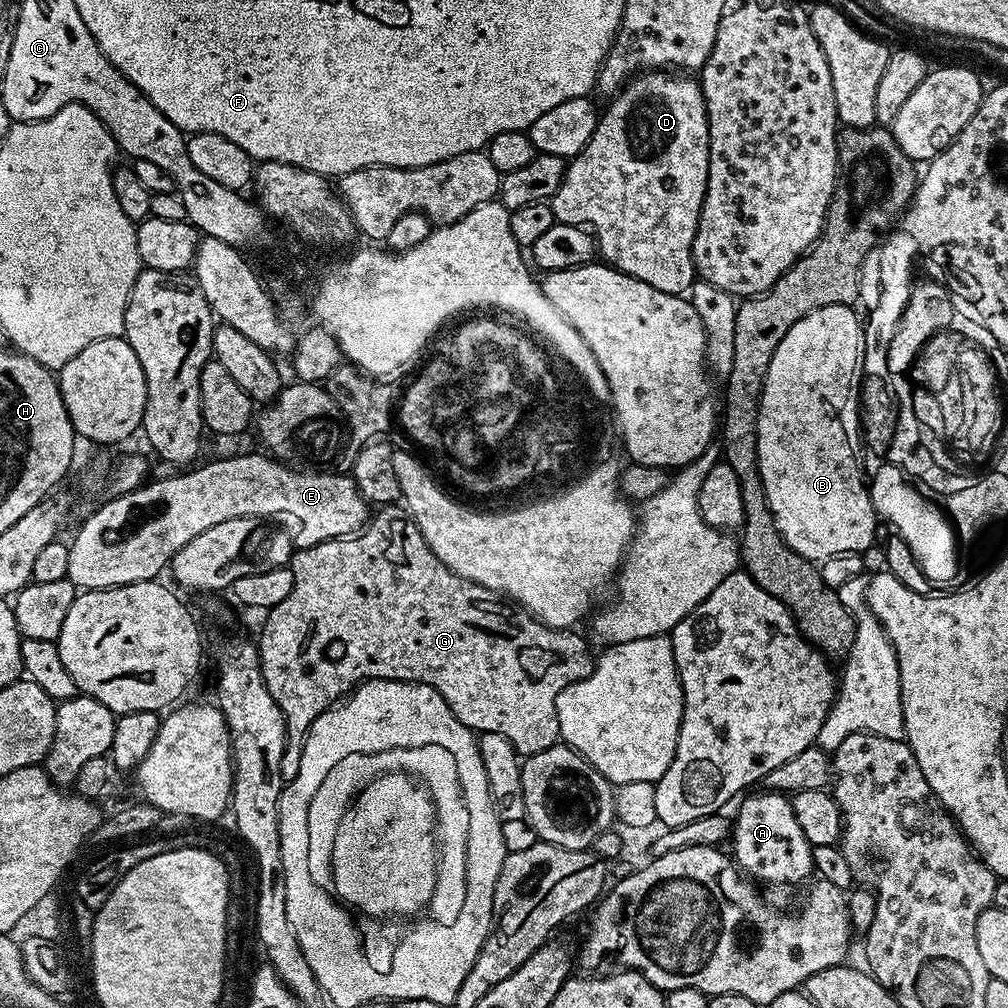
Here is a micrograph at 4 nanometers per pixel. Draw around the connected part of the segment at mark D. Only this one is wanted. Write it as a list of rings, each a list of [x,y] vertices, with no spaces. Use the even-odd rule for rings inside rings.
[[[637,74],[631,77],[628,83],[611,97],[612,105],[605,112],[603,109],[599,113],[596,129],[590,142],[586,142],[583,150],[567,161],[562,186],[558,186],[558,190],[552,195],[550,201],[557,224],[578,224],[591,229],[599,255],[611,267],[618,269],[619,272],[624,272],[627,276],[633,276],[654,286],[654,290],[662,290],[671,296],[687,293],[697,279],[692,247],[696,237],[696,227],[700,221],[700,211],[704,205],[704,195],[708,189],[708,111],[699,79],[692,77],[691,80],[688,76],[691,75]]]

